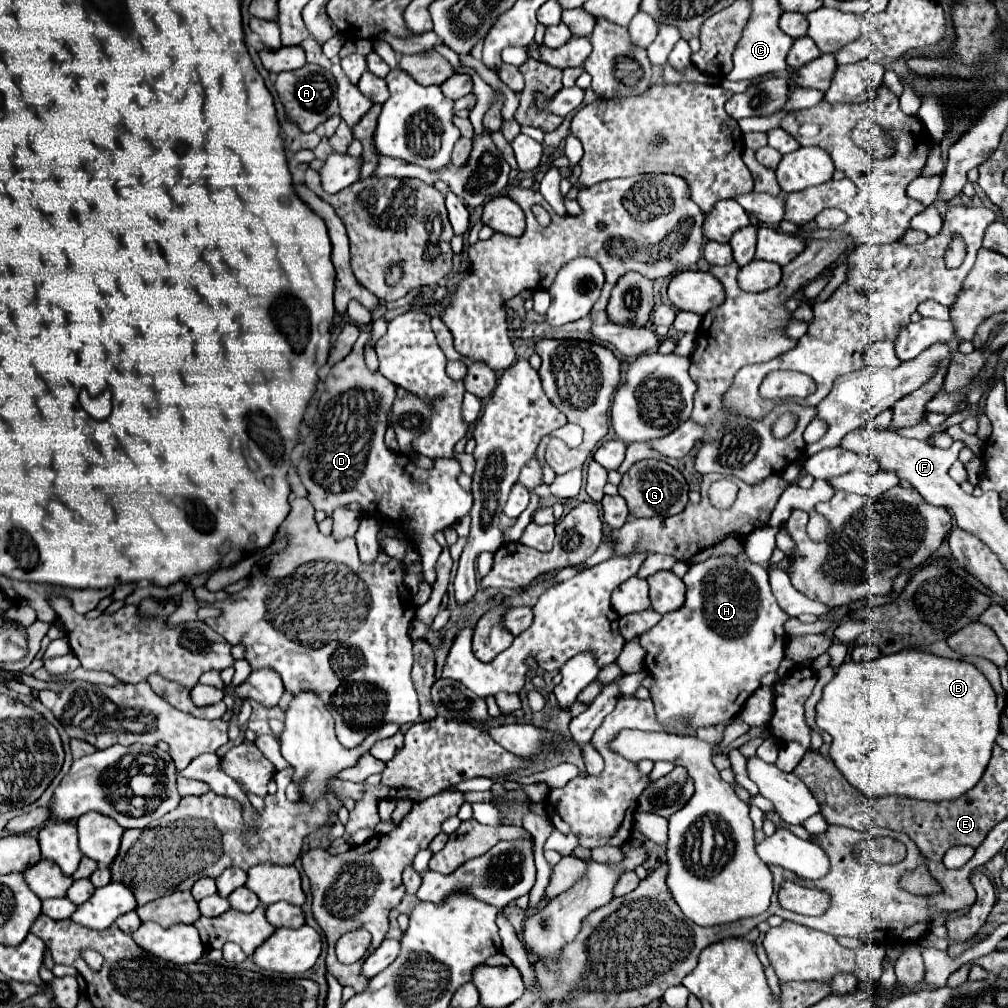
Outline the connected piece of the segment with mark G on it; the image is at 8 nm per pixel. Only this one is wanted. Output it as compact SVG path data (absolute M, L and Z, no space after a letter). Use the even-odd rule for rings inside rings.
M644 459L624 473L618 493L626 499L632 517L670 517L680 513L688 503L688 483L682 473L662 459Z

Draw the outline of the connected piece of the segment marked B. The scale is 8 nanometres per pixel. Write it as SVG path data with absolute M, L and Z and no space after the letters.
M918 649L882 655L874 661L846 661L824 687L816 707L816 725L830 733L830 757L840 773L870 799L900 795L924 801L958 799L970 791L986 771L996 735L1000 711L988 679L970 663L936 657Z

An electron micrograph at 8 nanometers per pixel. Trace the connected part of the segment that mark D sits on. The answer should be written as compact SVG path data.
M362 331L358 341L354 343L354 349L346 359L336 363L330 369L330 379L324 379L324 387L316 395L318 409L308 409L304 415L304 423L298 431L298 441L292 453L292 463L298 471L298 477L302 485L308 491L308 499L314 509L322 509L328 515L348 503L358 503L366 515L372 517L386 517L392 523L396 523L398 529L412 531L412 541L418 545L422 555L422 571L424 581L428 585L436 583L436 561L442 551L442 547L436 543L434 533L442 531L444 527L454 525L460 517L468 515L472 509L472 493L462 489L456 481L456 471L460 473L460 467L456 465L456 459L436 459L434 469L424 471L416 467L410 457L389 450L384 445L384 433L386 433L386 419L392 409L394 401L394 385L380 373L372 373L364 363L364 345L368 341L368 331Z

